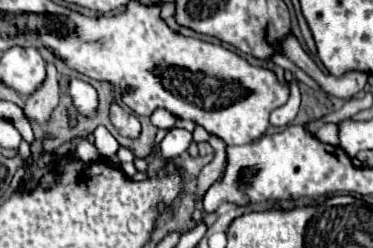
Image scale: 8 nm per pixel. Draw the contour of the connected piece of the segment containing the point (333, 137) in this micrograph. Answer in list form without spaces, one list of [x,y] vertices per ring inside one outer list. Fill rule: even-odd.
[[[325,125],[317,131],[317,139],[323,143],[337,145],[337,125]]]

